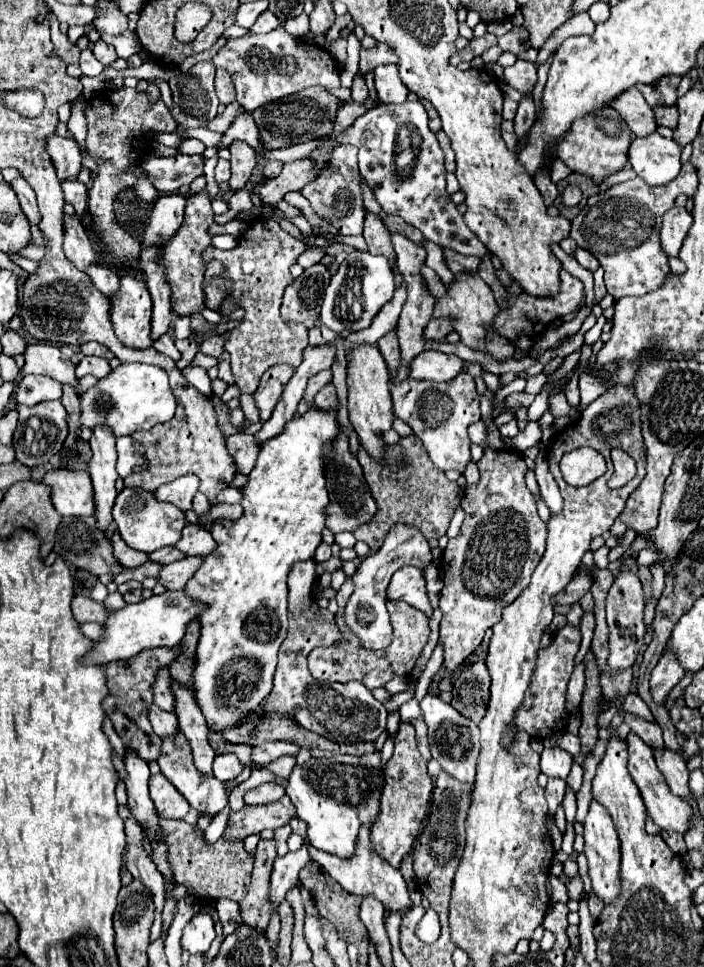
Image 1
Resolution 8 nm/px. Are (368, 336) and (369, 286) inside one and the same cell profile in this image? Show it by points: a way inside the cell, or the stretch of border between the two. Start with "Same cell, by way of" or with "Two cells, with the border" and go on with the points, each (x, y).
Two cells, with the border (340, 336), (368, 328), (376, 314), (382, 309), (382, 306), (385, 306), (386, 302), (392, 299), (397, 285)

